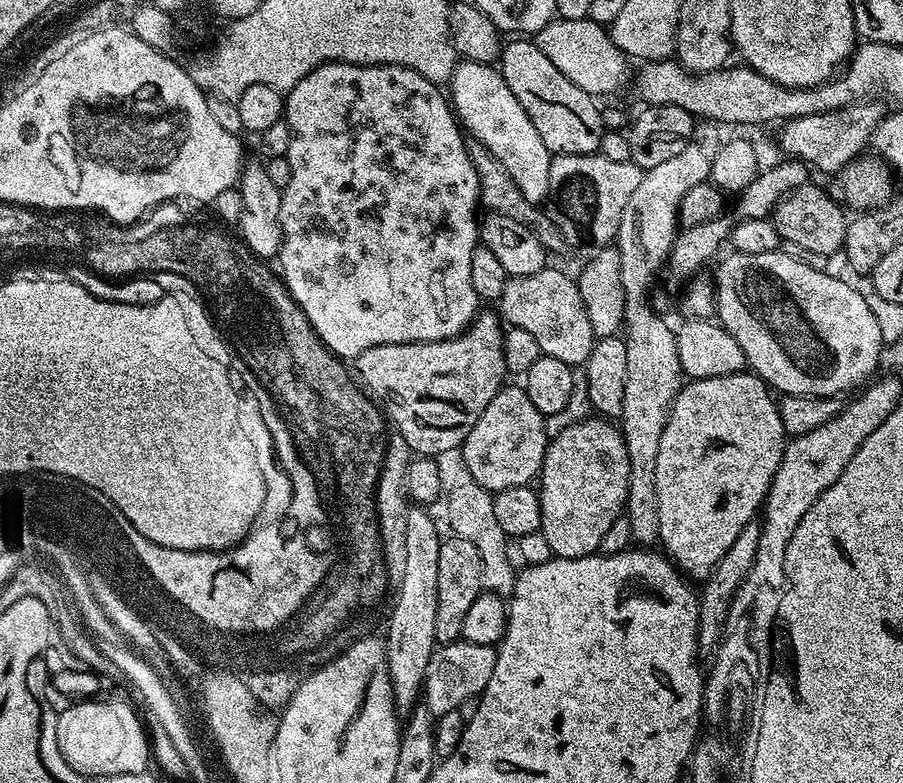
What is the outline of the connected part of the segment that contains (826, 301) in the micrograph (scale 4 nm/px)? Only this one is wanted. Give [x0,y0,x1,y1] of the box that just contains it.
[714,250,885,398]

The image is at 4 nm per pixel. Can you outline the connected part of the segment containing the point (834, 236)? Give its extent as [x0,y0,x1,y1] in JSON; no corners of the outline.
[770,182,849,257]

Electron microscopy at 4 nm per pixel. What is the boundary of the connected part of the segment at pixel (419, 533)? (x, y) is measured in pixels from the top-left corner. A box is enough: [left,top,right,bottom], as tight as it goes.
[383,506,442,714]

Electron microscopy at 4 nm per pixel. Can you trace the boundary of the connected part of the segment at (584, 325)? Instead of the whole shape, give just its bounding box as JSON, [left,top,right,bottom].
[498,266,598,366]

